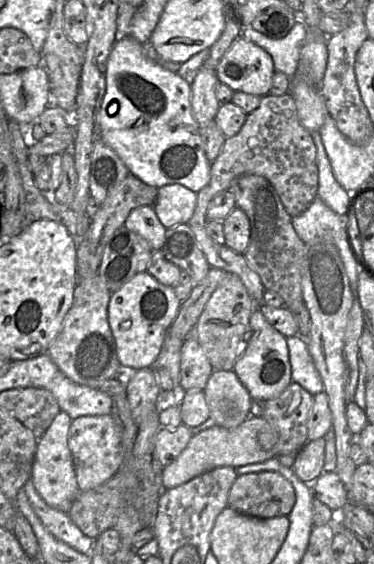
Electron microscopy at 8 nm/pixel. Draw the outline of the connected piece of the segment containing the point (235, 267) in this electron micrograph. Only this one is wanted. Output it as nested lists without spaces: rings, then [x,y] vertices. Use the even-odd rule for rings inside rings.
[[[291,93],[263,96],[258,108],[247,114],[240,131],[226,138],[219,155],[211,163],[210,181],[197,192],[196,207],[188,221],[209,265],[236,274],[259,308],[265,291],[259,275],[249,267],[243,254],[212,240],[205,228],[210,201],[218,193],[228,190],[236,178],[245,174],[255,174],[266,178],[275,188],[285,210],[292,218],[302,214],[318,197],[316,146],[311,133],[300,122]]]

